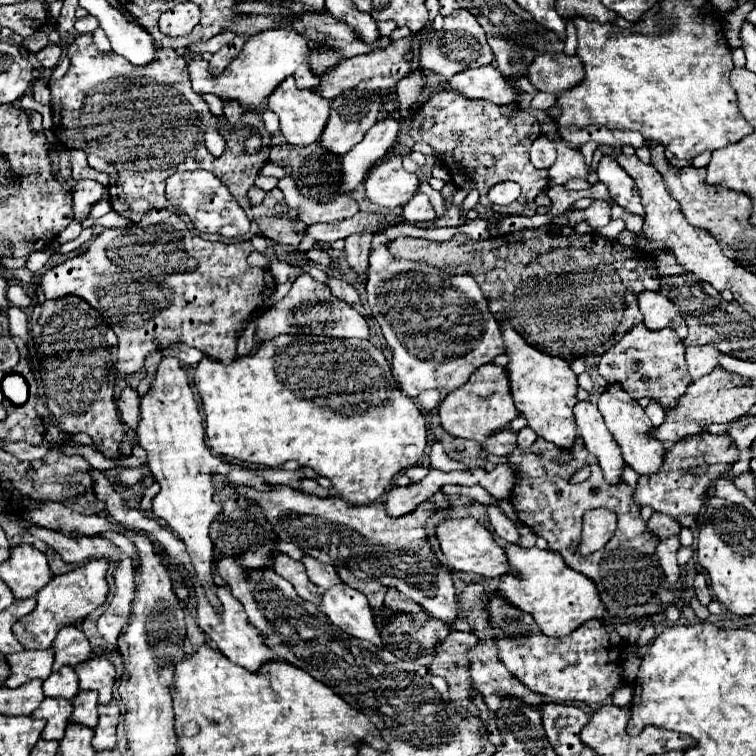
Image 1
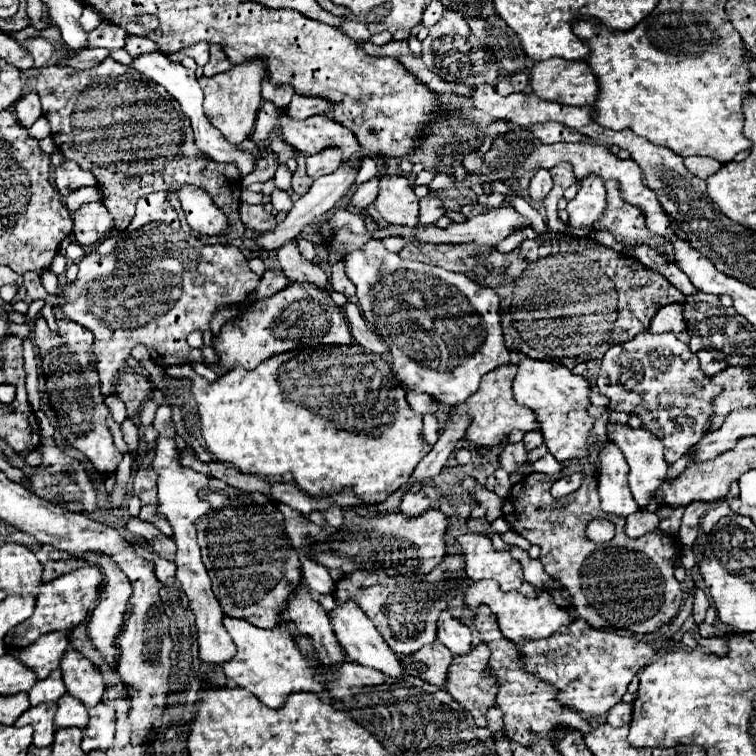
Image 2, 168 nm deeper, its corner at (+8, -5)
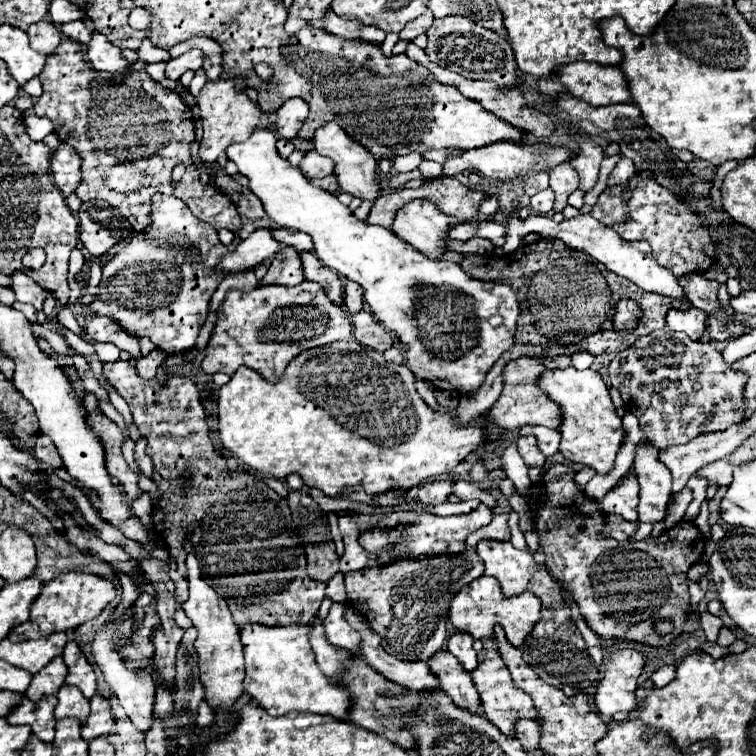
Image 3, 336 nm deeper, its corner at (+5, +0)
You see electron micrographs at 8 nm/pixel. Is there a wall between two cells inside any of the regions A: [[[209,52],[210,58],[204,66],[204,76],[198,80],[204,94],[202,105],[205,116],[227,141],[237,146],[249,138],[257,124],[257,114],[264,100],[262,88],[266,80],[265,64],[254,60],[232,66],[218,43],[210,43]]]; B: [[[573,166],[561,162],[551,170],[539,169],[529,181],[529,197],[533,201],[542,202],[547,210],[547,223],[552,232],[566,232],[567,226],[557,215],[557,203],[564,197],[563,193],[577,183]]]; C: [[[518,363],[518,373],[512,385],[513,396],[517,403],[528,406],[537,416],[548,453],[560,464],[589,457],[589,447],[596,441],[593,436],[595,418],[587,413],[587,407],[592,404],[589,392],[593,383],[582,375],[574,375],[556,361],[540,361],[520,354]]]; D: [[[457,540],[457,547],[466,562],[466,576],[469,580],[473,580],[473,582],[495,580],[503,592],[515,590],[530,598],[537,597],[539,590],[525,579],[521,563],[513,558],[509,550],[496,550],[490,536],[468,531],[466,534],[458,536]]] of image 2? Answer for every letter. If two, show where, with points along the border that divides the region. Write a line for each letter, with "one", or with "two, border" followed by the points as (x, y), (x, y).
A: two, border (232, 68), (217, 74), (204, 76)
B: two, border (550, 170), (549, 174), (553, 183), (552, 188), (541, 201)
C: one
D: one

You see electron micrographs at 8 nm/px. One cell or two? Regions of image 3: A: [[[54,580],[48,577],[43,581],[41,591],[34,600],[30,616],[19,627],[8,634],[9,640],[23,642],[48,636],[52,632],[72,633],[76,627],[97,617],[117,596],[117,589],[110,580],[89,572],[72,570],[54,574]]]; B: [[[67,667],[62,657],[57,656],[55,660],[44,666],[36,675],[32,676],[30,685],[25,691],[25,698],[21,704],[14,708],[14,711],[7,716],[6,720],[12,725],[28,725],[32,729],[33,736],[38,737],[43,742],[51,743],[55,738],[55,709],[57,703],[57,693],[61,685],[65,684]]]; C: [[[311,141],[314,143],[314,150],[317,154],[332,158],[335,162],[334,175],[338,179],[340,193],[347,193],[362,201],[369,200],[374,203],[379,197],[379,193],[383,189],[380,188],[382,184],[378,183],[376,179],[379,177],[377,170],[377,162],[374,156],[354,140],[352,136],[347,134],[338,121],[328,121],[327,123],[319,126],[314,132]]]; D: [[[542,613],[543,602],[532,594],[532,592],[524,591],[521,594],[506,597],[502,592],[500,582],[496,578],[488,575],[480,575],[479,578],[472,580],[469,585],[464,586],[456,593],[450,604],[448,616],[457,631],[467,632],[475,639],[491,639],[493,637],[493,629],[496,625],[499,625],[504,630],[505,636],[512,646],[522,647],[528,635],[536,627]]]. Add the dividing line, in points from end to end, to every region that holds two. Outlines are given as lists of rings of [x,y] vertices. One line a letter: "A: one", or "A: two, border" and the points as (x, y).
A: one
B: two, border (56, 695), (44, 695), (37, 701), (25, 697)
C: one
D: one

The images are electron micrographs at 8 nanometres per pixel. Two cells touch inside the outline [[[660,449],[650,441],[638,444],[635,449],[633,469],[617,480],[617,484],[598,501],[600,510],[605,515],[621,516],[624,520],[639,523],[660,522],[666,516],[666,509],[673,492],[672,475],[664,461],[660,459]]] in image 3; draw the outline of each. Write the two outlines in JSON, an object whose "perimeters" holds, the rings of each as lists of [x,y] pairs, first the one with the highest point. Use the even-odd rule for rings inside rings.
{"perimeters":[[[[650,441],[638,444],[635,449],[633,472],[639,484],[639,523],[654,524],[662,521],[673,494],[672,475],[659,458],[660,451]]],[[[633,469],[617,480],[617,484],[598,501],[605,515],[621,516],[631,522],[639,521],[637,506],[639,503],[639,484]]]]}

